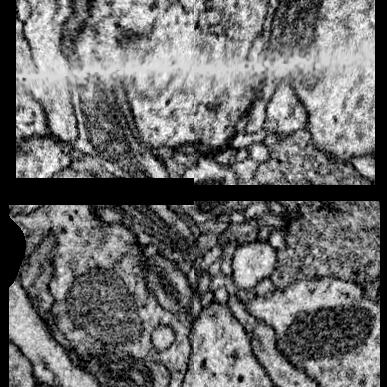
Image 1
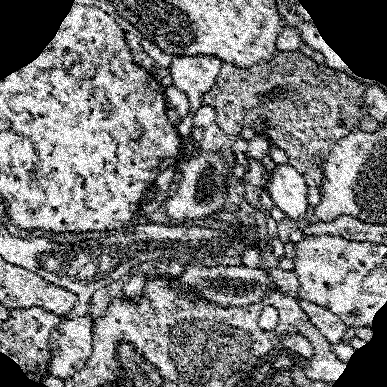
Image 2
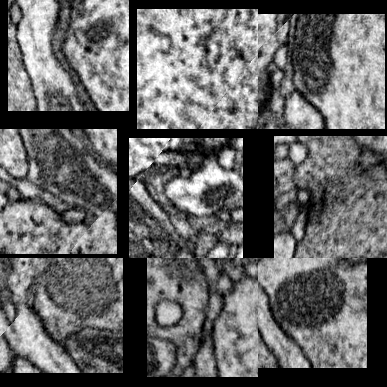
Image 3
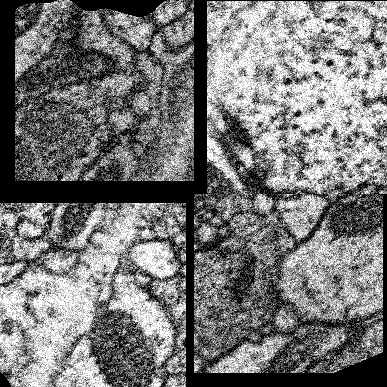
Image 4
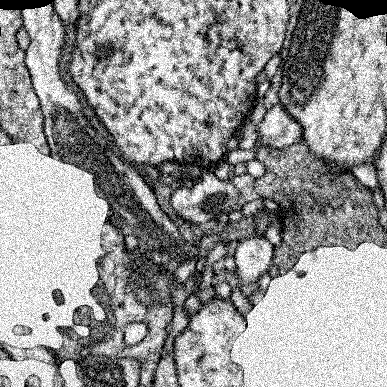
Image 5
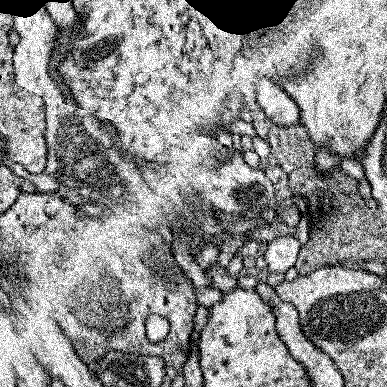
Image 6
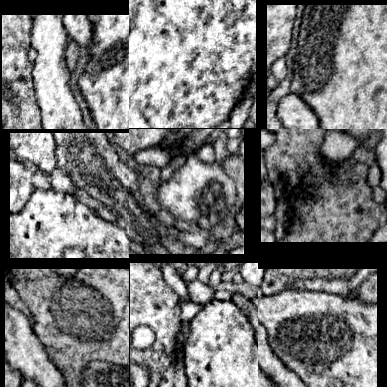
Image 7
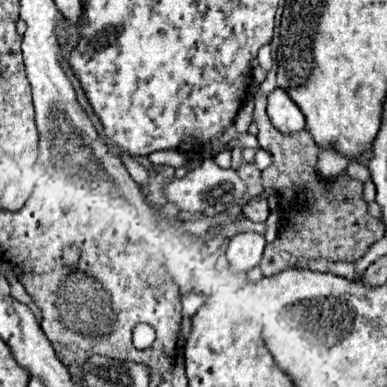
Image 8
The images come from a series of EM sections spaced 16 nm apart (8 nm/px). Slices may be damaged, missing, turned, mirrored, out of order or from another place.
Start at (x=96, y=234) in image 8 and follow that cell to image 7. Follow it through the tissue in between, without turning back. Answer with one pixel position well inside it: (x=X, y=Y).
(x=93, y=315)

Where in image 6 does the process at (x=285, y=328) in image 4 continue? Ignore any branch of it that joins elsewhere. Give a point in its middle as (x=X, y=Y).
(x=352, y=168)

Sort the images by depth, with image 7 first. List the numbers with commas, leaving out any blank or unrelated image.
7, 8, 6, 3, 5, 1, 2, 4

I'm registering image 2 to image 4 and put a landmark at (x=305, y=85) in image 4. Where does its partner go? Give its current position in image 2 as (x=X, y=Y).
(x=79, y=165)

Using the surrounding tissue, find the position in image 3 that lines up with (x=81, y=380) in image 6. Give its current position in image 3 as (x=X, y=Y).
(x=49, y=357)

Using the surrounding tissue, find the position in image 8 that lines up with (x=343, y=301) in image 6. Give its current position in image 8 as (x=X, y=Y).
(x=312, y=306)

